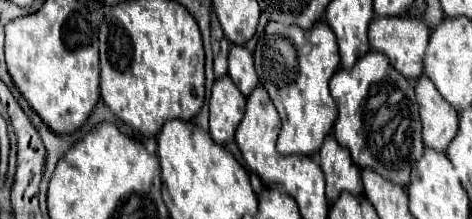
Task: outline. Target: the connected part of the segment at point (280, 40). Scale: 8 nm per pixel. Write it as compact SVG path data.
M318 21L310 31L286 27L282 23L268 23L258 39L254 59L260 83L284 118L282 133L278 137L278 151L282 155L306 157L318 153L322 139L332 131L338 117L338 105L334 105L328 91L328 81L340 63L334 31L330 31L324 21Z

